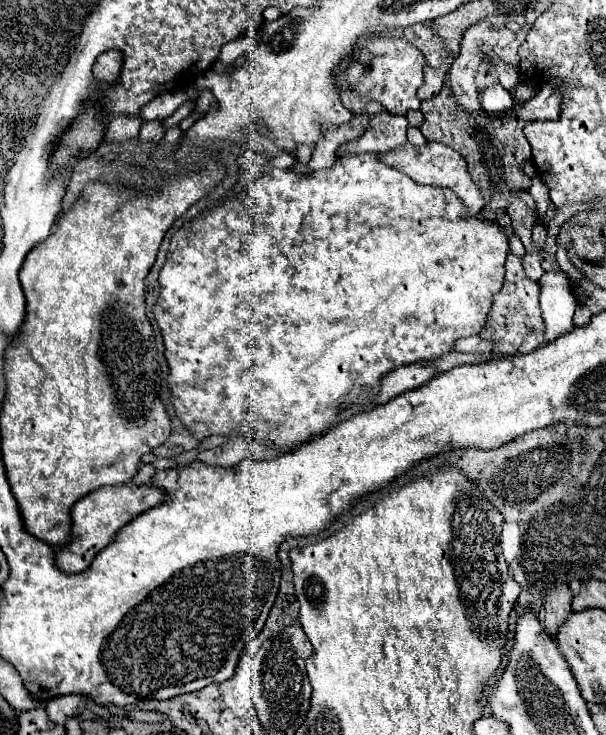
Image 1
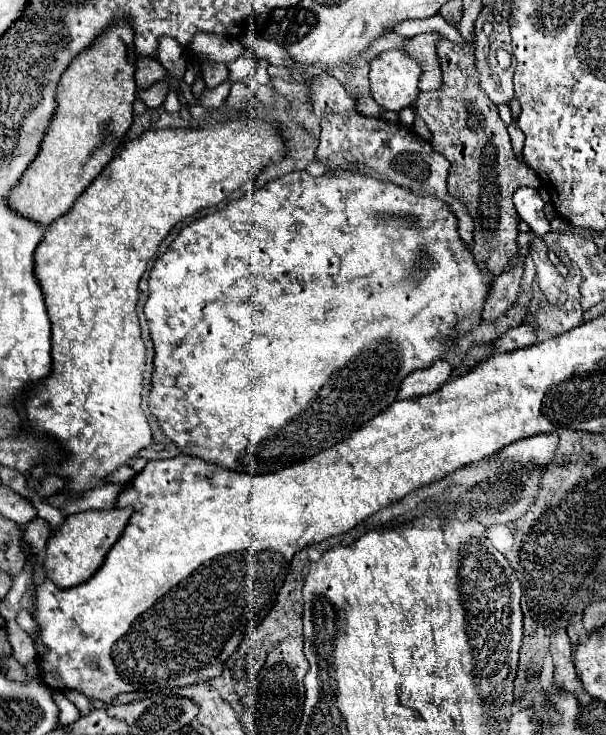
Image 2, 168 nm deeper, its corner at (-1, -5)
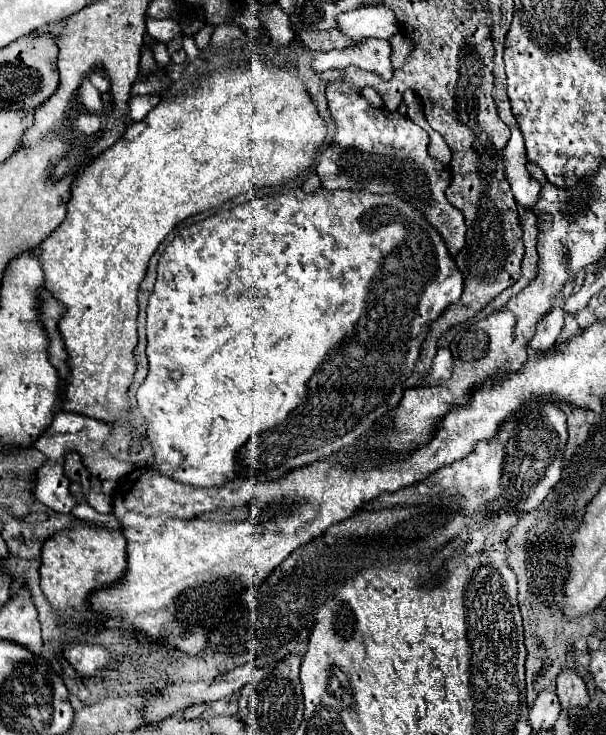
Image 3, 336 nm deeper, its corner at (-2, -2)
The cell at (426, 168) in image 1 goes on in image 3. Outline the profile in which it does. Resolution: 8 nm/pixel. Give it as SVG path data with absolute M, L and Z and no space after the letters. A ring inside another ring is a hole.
M330 84L326 88L326 98L338 130L334 142L320 154L320 162L316 162L316 174L320 176L322 188L396 194L426 216L426 220L444 238L448 252L456 256L466 242L466 224L462 212L444 196L452 182L450 168L428 154L426 130L400 112L372 108L362 92L354 90L354 86Z

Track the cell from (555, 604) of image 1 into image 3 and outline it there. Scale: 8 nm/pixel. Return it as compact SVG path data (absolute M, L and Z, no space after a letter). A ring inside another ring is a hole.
M564 670L558 676L556 694L560 698L562 708L584 708L590 702L590 694L584 680L572 670Z

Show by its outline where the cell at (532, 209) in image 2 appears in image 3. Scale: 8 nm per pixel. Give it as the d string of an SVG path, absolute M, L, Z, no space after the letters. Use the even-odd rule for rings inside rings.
M516 128L512 130L512 136L504 148L504 170L506 180L510 182L510 188L514 192L514 198L520 206L534 208L542 184L534 180L526 170L526 150L524 150L524 138L522 132Z

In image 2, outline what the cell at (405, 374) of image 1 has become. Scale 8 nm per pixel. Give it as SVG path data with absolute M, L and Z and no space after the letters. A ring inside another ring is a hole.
M435 361L435 365L427 369L417 369L409 373L401 383L397 399L413 399L437 391L449 379L451 371L453 367L447 361Z

